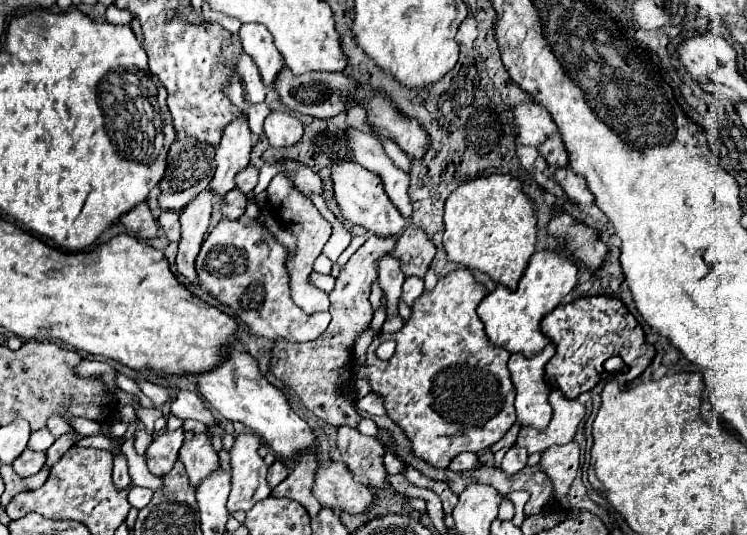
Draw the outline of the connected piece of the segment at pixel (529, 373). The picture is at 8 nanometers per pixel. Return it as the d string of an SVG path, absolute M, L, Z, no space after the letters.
M549 343L539 355L527 359L519 353L511 355L509 371L515 387L515 409L517 427L533 427L537 431L547 429L553 409L547 401L549 387L543 383L543 367L555 355L553 343Z

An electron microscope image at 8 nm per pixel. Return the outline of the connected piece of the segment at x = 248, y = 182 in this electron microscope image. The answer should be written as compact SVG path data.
M247 165L245 169L239 171L239 175L235 175L235 189L243 191L243 193L253 191L257 185L257 175L259 175L259 171L253 165Z

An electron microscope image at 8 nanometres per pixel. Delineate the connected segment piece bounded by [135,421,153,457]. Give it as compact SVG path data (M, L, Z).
M139 421L139 425L137 425L137 431L135 431L135 451L137 451L141 457L145 457L145 453L147 453L147 447L151 445L151 441L153 441L153 437L145 433L145 429L143 429L143 423Z

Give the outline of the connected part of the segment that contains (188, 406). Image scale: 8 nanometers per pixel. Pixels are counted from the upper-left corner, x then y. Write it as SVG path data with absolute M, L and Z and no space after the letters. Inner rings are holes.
M179 391L177 399L171 403L171 413L179 419L195 419L205 423L207 427L217 427L209 409L205 409L201 397L191 391Z

